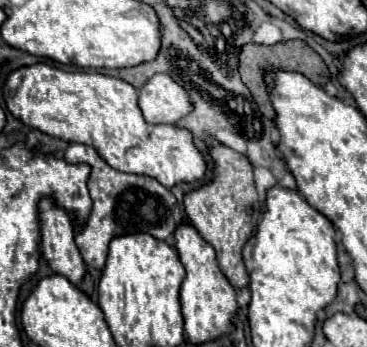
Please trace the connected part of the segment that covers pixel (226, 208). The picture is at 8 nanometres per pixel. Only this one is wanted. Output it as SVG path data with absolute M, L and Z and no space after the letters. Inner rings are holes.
M213 144L207 148L207 152L215 162L213 176L201 188L185 194L183 198L185 212L187 212L189 222L215 248L219 268L229 278L229 282L237 288L243 288L249 284L249 276L247 276L241 252L247 238L253 234L253 228L257 226L261 218L261 202L259 202L255 182L253 182L253 168L247 156L223 144Z

